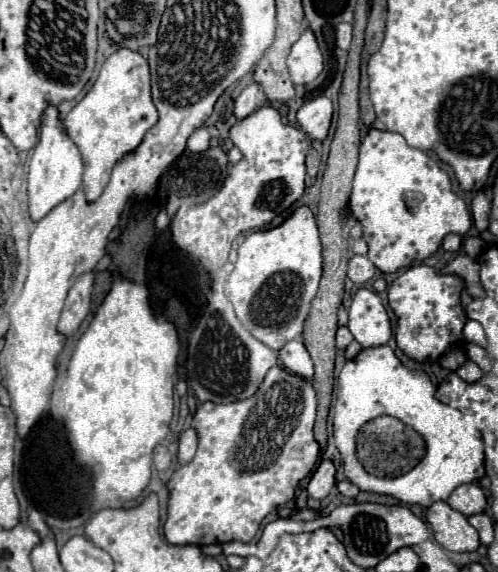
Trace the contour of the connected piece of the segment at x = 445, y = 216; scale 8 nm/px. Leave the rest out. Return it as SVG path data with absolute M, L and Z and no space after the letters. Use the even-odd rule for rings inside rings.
M371 128L359 150L359 166L353 180L351 212L363 226L371 262L385 274L409 266L413 260L433 256L445 234L467 234L471 214L465 202L453 192L447 172L425 152L407 146L395 132ZM405 194L415 194L415 212L409 210Z

